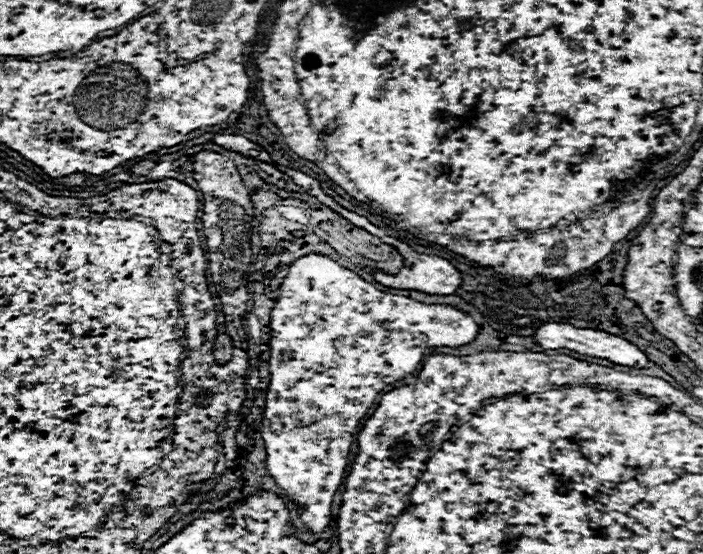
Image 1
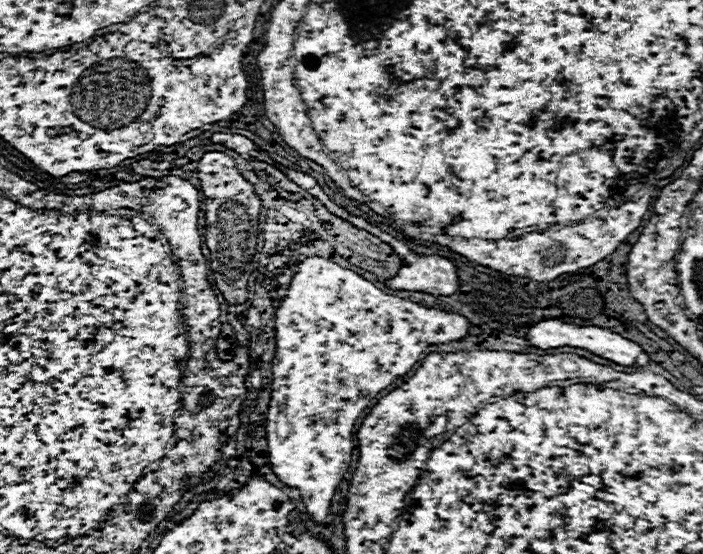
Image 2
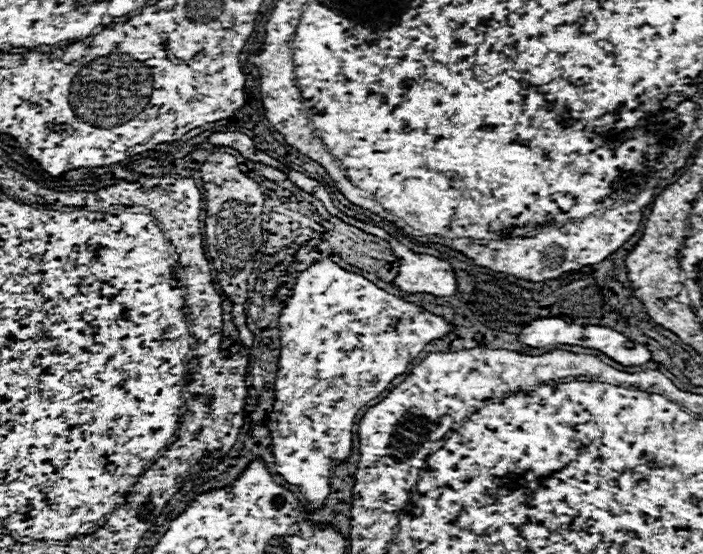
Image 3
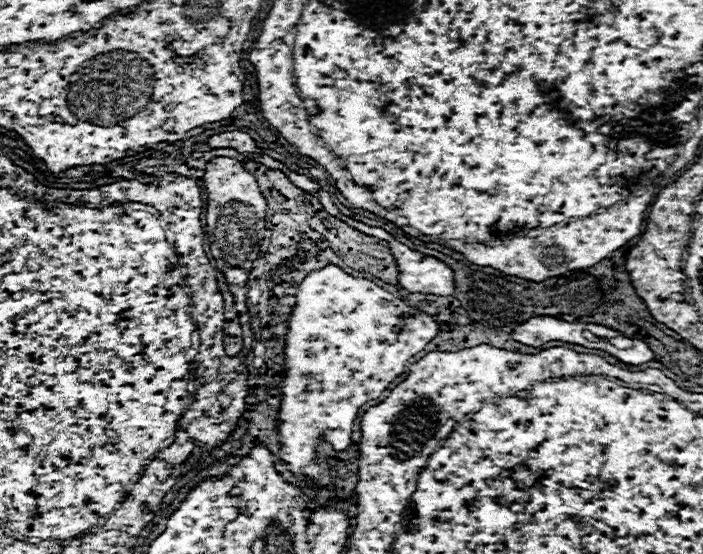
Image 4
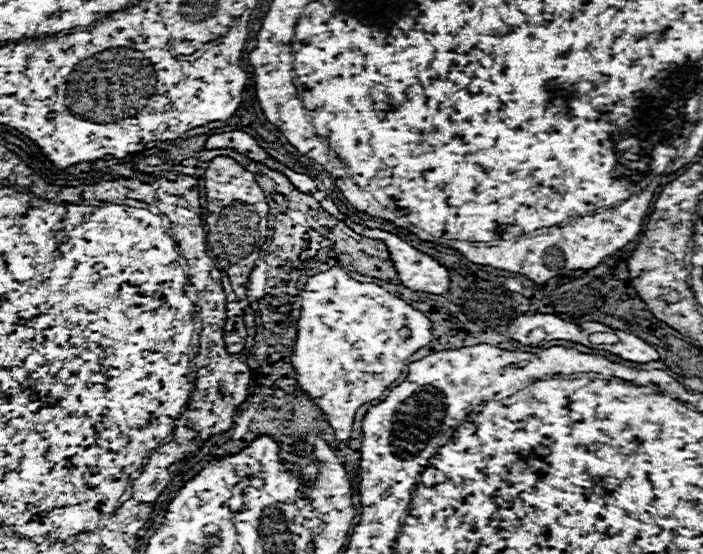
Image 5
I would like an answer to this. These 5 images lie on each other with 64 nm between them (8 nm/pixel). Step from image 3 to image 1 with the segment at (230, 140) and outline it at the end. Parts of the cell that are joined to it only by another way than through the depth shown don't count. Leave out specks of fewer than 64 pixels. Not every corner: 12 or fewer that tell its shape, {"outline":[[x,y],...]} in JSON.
{"outline":[[214,134],[214,144],[254,158],[254,142],[238,134]]}

